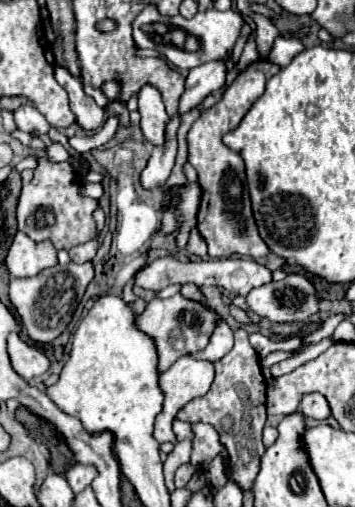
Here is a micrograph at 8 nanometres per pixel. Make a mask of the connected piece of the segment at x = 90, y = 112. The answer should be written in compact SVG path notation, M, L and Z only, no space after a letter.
M55 66L55 80L67 90L69 94L69 106L77 118L77 124L85 130L93 130L105 122L105 110L95 104L91 96L83 92L81 82L65 68L65 66Z

